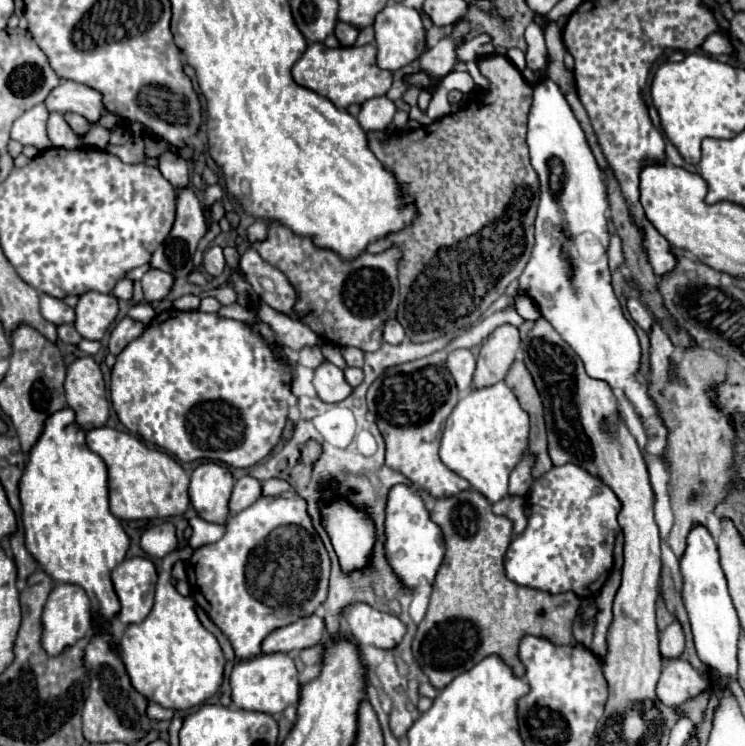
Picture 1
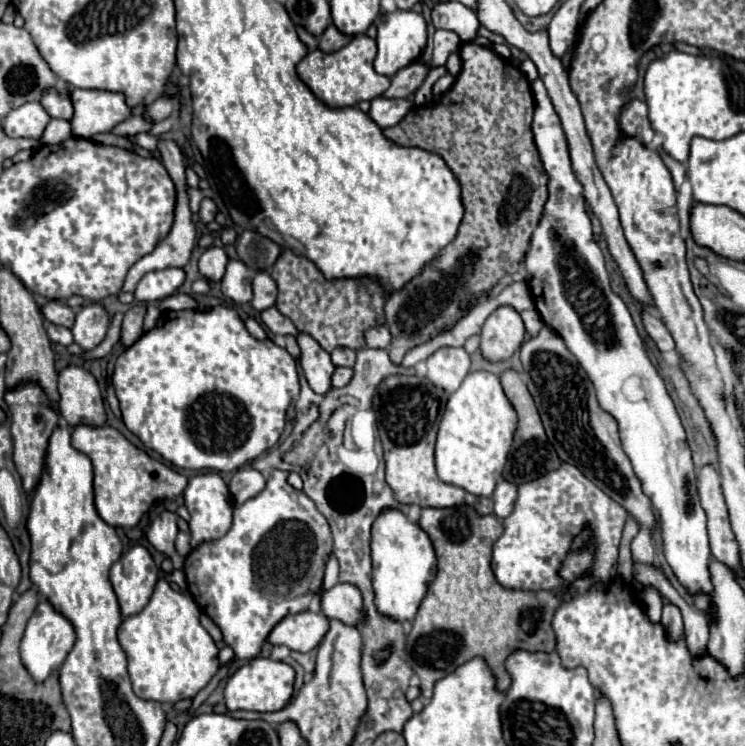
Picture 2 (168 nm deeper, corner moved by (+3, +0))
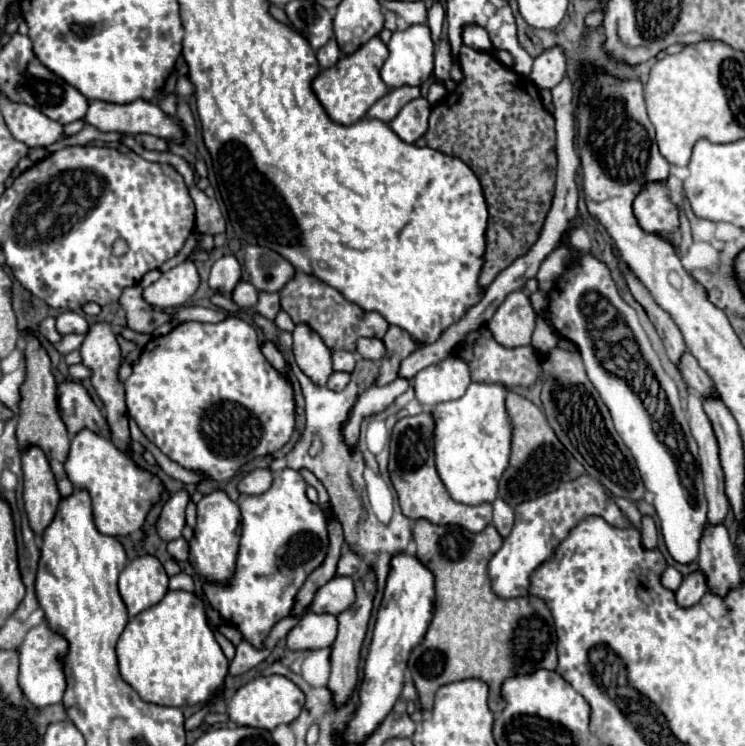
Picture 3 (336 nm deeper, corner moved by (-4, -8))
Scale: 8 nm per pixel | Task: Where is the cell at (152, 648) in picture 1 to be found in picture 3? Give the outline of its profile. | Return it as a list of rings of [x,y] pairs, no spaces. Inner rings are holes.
[[[170,590],[162,602],[134,616],[116,644],[122,678],[144,702],[160,706],[200,704],[224,684],[228,660],[208,624],[204,604],[194,592]]]

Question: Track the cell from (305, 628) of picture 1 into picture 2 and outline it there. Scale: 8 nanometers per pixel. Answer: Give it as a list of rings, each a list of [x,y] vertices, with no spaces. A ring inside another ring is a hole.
[[[301,612],[285,616],[269,634],[267,642],[273,646],[287,646],[297,652],[309,652],[319,646],[329,630],[329,620],[319,612]]]

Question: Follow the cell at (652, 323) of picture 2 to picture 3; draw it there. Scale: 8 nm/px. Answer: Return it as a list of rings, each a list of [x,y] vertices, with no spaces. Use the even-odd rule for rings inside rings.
[[[686,352],[680,360],[680,372],[684,376],[684,380],[688,382],[688,386],[702,398],[718,398],[718,392],[714,388],[714,382],[710,380],[710,376],[698,366],[696,358]]]

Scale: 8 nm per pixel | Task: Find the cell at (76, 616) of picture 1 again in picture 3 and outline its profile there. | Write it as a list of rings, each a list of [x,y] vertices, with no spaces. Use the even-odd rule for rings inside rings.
[[[46,620],[26,634],[26,638],[20,646],[18,684],[24,692],[24,696],[28,698],[28,702],[32,702],[36,708],[46,708],[46,706],[62,702],[62,696],[66,690],[66,678],[64,678],[64,670],[62,670],[62,654],[66,650],[68,650],[68,642],[62,636],[56,636],[54,632],[50,632]]]

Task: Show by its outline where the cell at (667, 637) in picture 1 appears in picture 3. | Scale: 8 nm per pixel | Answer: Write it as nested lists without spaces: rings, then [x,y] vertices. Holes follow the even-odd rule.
[[[696,570],[696,572],[688,574],[688,576],[682,580],[680,588],[676,590],[676,600],[678,600],[680,606],[688,608],[688,606],[694,606],[694,604],[706,594],[706,590],[708,590],[706,576],[704,576],[700,570]]]

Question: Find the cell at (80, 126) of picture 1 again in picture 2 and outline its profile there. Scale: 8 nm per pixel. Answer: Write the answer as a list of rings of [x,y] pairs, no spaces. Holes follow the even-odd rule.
[[[47,90],[41,98],[43,108],[49,112],[51,118],[63,118],[63,120],[71,120],[73,118],[73,106],[67,98],[67,94],[59,94],[55,90]]]

